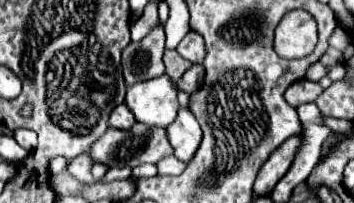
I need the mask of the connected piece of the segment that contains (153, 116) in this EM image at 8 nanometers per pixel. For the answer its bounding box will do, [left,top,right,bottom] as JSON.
[125,75,177,129]

